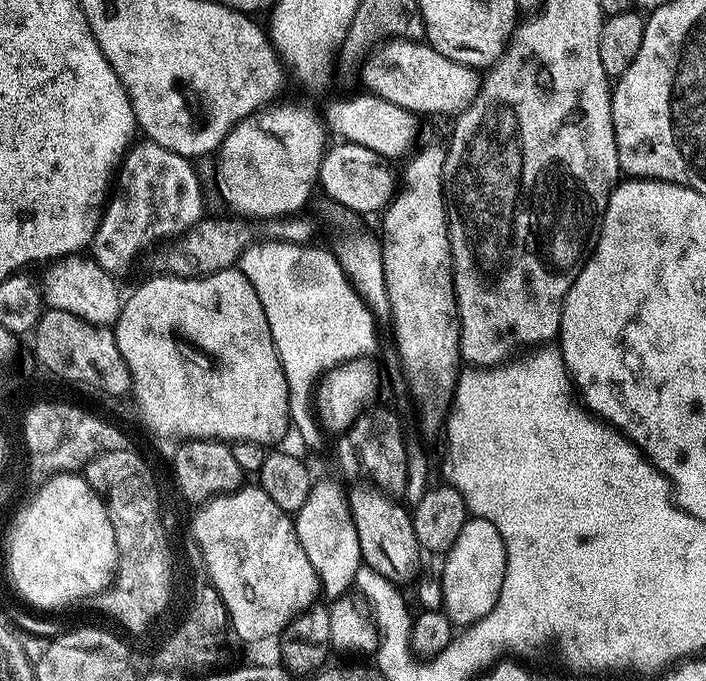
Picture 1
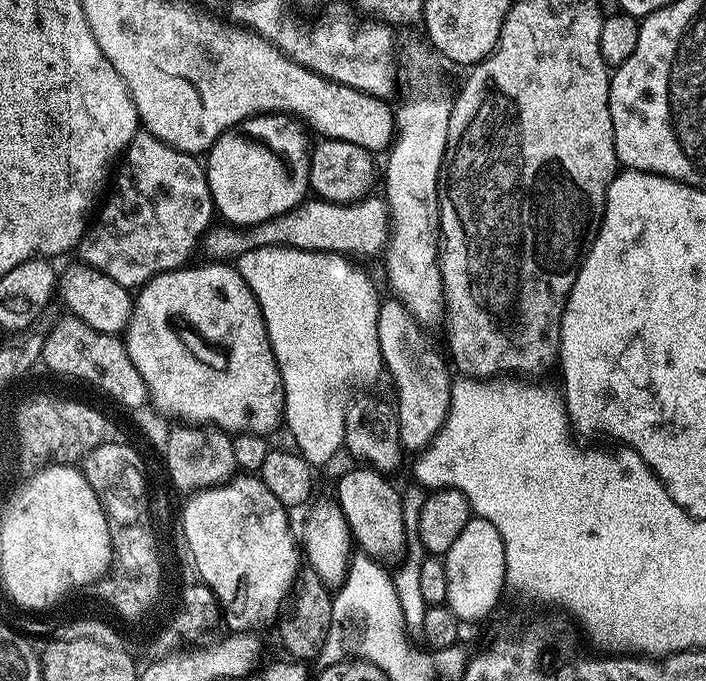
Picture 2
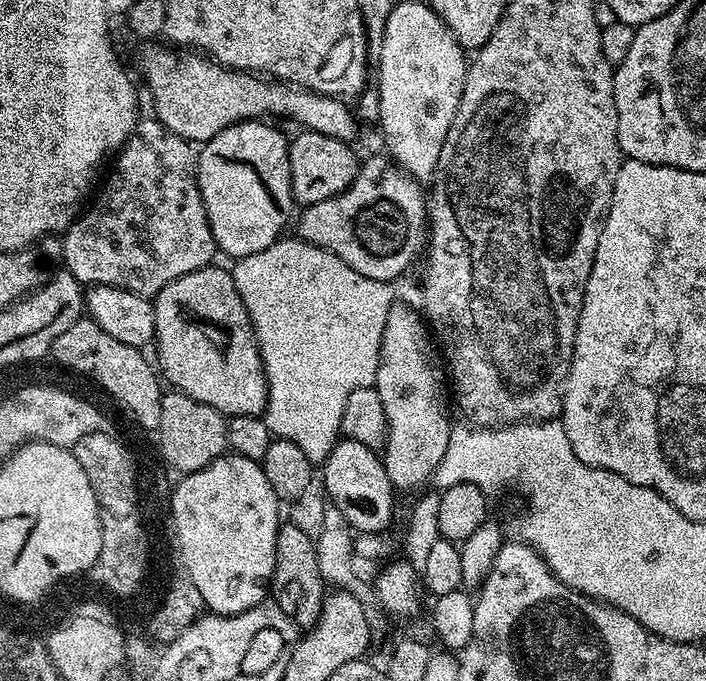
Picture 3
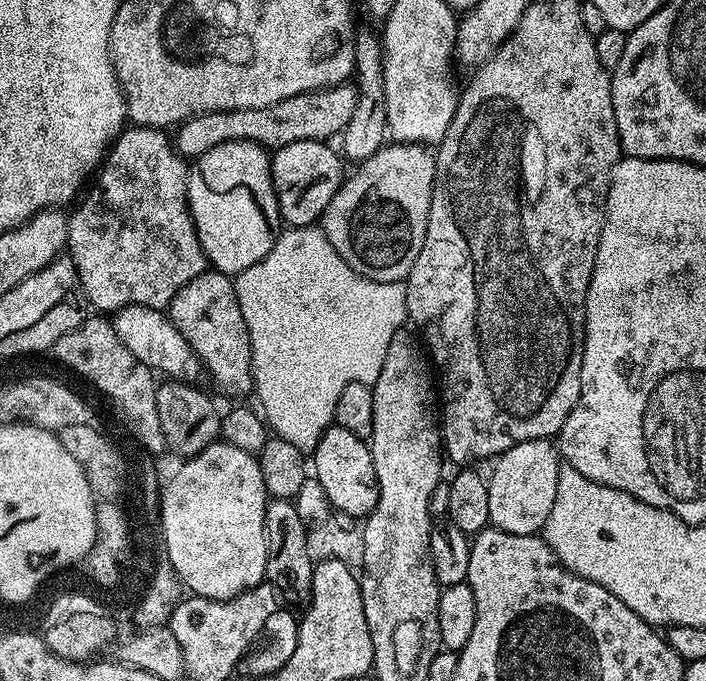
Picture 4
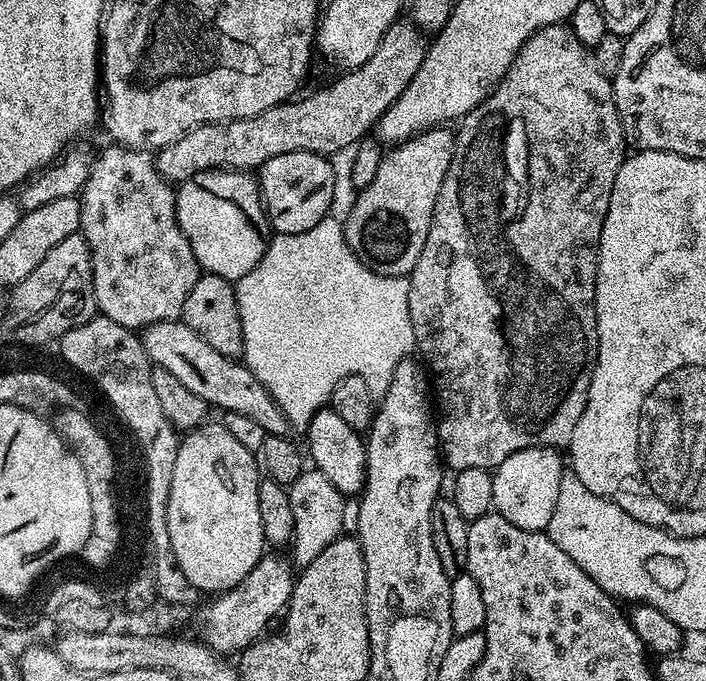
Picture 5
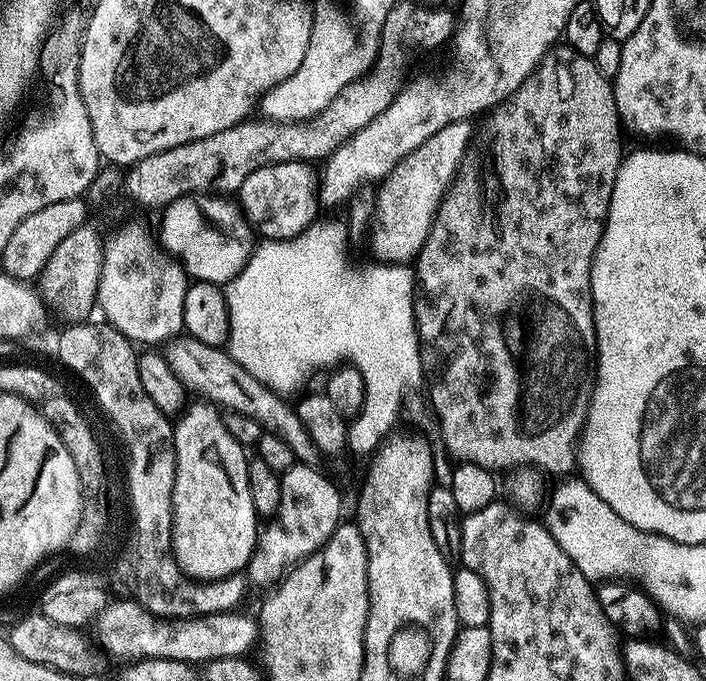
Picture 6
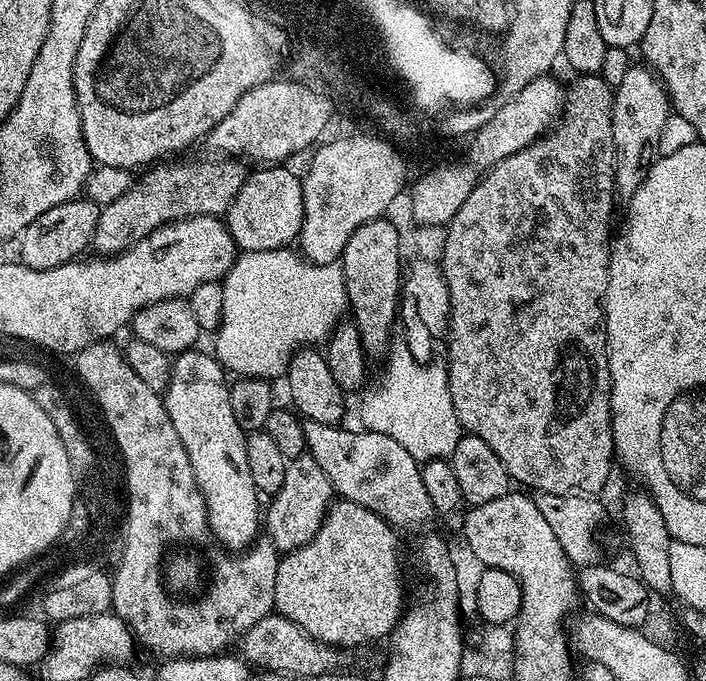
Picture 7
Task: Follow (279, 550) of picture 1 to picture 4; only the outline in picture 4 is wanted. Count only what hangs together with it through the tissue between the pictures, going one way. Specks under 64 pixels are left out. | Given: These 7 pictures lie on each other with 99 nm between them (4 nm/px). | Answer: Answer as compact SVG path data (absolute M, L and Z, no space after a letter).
M217 442L206 446L197 456L187 457L181 464L184 465L159 493L159 530L163 532L169 562L181 585L197 596L229 600L265 583L268 539L264 533L264 519L270 497L262 482L259 459L246 450L238 450L238 446Z

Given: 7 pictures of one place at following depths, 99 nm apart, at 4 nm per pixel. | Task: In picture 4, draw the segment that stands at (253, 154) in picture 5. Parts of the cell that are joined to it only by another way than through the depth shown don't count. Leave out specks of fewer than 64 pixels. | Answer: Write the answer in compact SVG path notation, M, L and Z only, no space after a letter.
M345 82L333 88L319 88L316 92L303 92L294 98L286 98L282 102L274 102L274 106L262 106L258 110L226 110L225 112L203 112L201 116L192 116L183 121L175 129L174 147L185 158L198 158L206 154L206 150L214 150L222 142L231 140L253 140L255 144L263 144L269 150L275 150L282 146L290 146L290 142L302 142L303 140L331 141L331 136L339 137L344 127L350 122L356 105L355 83Z

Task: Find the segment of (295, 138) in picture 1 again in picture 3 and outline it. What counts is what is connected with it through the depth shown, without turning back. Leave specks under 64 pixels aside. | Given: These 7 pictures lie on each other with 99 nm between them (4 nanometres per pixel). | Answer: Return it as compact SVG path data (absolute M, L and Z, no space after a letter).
M260 118L241 120L231 128L221 130L213 140L207 141L196 157L196 185L206 206L212 237L216 239L217 249L232 256L231 258L258 254L258 250L266 250L266 246L281 239L283 232L280 231L287 226L288 219L289 224L293 219L292 171L288 157L290 140L270 124L273 123Z

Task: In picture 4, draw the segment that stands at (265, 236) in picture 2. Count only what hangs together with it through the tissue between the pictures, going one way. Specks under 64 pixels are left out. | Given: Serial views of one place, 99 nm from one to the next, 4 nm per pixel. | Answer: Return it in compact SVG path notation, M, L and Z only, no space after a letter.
M385 143L370 158L355 165L356 173L349 175L340 189L330 198L318 224L323 228L330 246L342 254L346 266L358 274L378 282L403 281L414 266L426 238L426 226L430 214L430 198L436 177L436 157L431 147L423 144Z

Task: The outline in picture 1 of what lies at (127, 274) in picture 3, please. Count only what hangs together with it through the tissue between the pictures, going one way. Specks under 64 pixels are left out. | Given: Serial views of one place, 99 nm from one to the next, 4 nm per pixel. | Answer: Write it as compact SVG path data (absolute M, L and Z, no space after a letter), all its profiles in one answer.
M150 139L141 141L141 144L136 142L129 147L119 165L114 195L105 203L104 215L100 217L100 225L90 245L91 255L113 274L120 273L150 240L158 240L174 232L187 233L205 215L204 194L200 190L200 180L192 169L193 161L182 154L174 154L174 150L166 150L166 146L158 146Z

